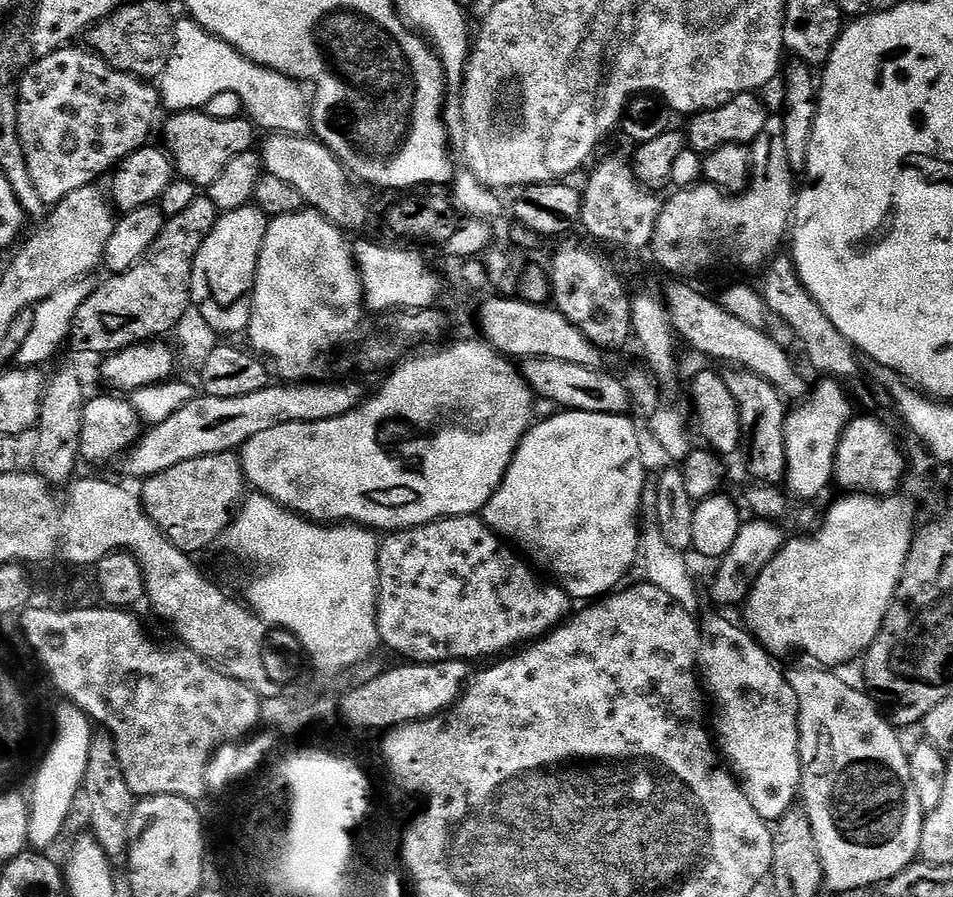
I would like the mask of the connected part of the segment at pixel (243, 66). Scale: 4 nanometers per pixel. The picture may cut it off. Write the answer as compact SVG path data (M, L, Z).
M191 18L177 19L172 29L172 53L166 62L166 70L158 77L158 91L160 93L160 103L169 113L191 112L193 110L204 110L210 98L217 97L221 93L238 94L243 104L243 111L247 119L251 120L257 129L271 134L281 132L287 136L303 136L310 128L310 104L297 81L288 76L283 76L281 72L275 72L269 68L263 68L261 64L246 57L236 48L231 48L225 40L219 40L217 36L212 36L204 31L202 26L198 26Z

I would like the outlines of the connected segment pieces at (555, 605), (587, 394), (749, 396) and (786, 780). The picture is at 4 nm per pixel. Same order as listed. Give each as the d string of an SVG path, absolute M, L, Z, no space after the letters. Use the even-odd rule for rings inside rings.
M479 515L448 516L445 520L435 520L417 528L405 528L403 532L385 535L380 546L376 583L376 625L380 643L413 664L434 664L447 660L474 662L483 656L499 657L517 646L549 635L569 619L574 608L572 597L559 584L547 579L544 581L543 578Z
M534 358L523 361L522 371L525 383L537 397L553 399L561 409L570 412L623 416L632 407L623 379L612 372L604 372L603 367L587 368L574 362L562 362L558 358Z
M743 370L723 373L726 390L734 394L734 402L740 415L740 434L743 447L748 447L748 472L756 484L784 484L784 417L786 401L780 391L758 374Z
M708 616L705 620L699 621L700 645L696 655L698 675L707 695L708 692L712 695L710 728L723 763L736 777L736 783L746 794L746 798L750 798L750 806L758 810L762 819L775 822L792 810L800 791L798 702L785 669L780 669L772 661L775 660L773 653L761 646L760 641L747 627L737 624L724 616Z

